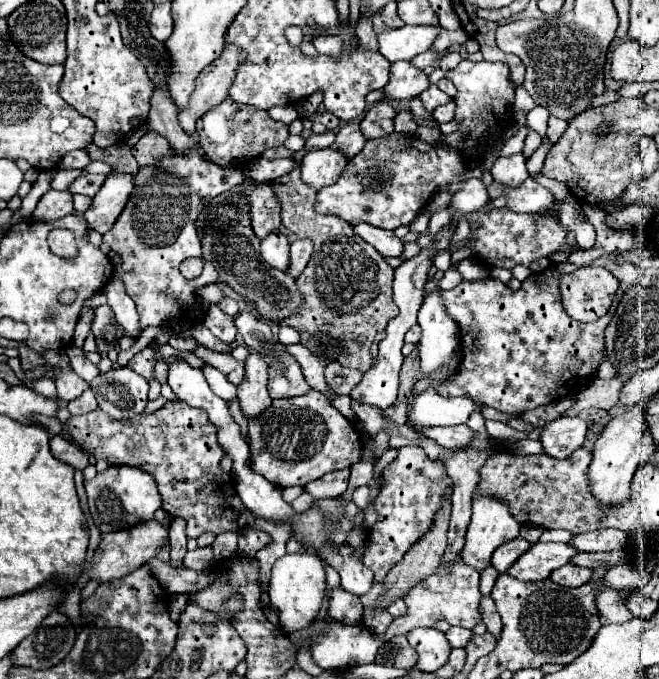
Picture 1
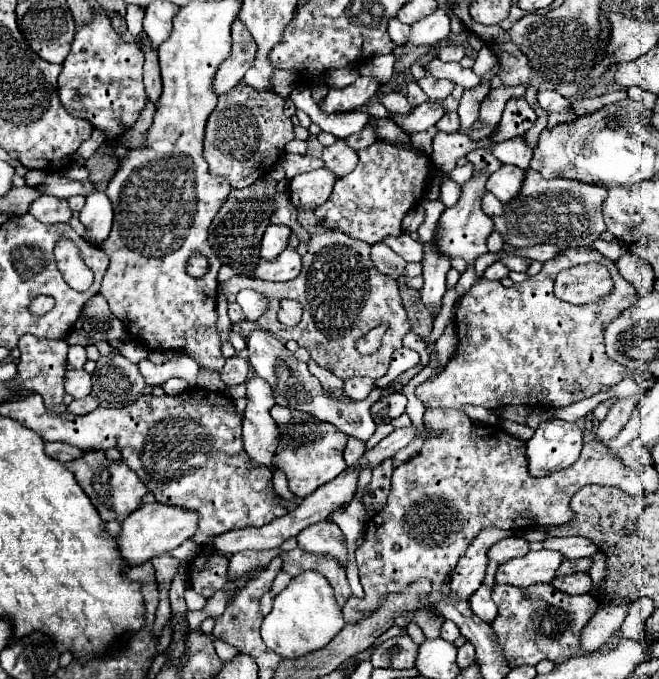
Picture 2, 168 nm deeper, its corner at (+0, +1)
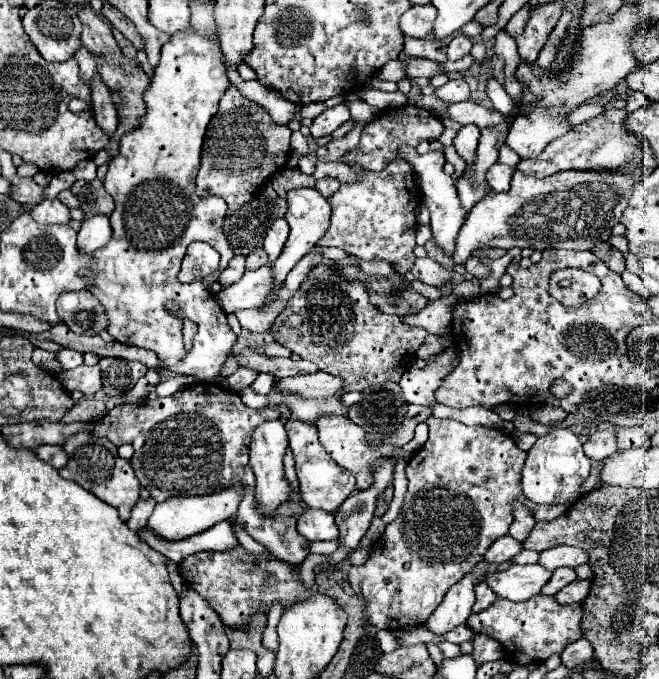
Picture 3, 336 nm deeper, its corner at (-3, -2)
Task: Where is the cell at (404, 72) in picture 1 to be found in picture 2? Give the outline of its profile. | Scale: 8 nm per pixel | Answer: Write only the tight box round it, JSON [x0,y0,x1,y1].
[418,75,456,99]

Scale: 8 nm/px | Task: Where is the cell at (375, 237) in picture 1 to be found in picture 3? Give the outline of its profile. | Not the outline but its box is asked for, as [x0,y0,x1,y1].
[411,258,451,286]

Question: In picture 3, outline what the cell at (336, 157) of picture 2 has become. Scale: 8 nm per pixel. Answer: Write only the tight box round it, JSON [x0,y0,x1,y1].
[315,178,341,198]

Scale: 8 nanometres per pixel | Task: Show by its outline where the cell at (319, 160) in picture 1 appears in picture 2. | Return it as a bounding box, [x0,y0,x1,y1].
[288,167,336,211]

